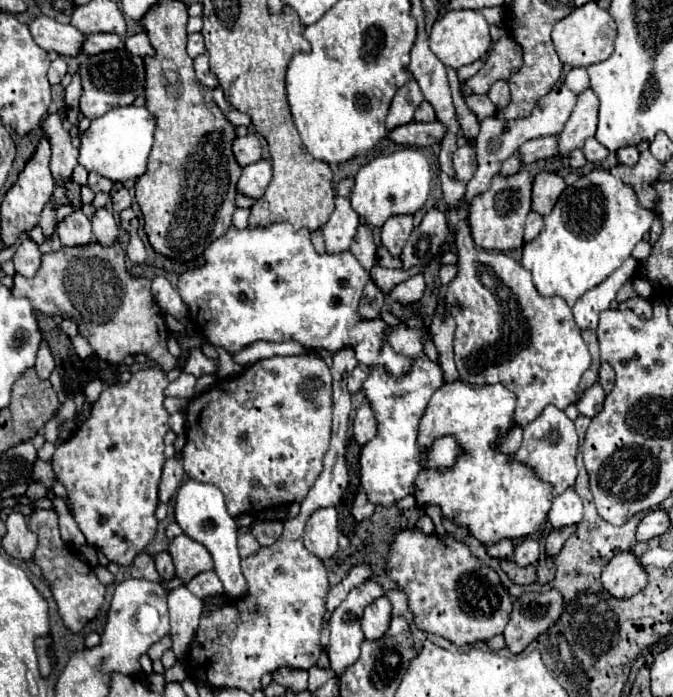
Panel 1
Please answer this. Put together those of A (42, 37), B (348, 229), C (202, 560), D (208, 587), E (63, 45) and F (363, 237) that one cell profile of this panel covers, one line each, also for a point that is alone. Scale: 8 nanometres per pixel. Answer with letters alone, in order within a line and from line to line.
A E
B
C
D
F

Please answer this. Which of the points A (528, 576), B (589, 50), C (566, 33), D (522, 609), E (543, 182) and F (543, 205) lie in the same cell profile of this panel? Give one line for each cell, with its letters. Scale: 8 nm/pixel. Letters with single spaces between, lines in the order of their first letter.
A
B C
D
E F

